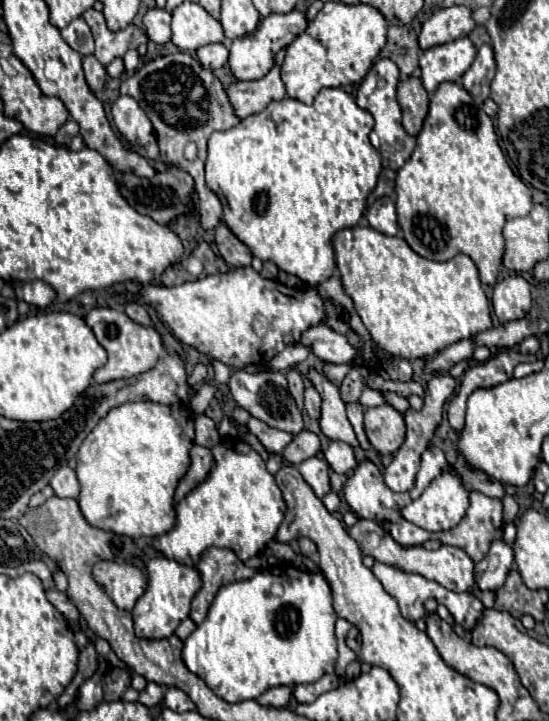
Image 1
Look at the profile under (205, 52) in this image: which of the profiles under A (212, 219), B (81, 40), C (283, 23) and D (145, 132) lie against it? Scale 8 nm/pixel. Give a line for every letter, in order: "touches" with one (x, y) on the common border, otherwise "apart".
A: touches (204, 66)
B: apart
C: touches (229, 53)
D: apart

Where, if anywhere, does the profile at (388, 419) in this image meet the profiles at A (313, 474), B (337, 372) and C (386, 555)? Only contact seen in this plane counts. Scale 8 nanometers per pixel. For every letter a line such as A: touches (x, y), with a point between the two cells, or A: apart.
A: apart
B: apart
C: apart

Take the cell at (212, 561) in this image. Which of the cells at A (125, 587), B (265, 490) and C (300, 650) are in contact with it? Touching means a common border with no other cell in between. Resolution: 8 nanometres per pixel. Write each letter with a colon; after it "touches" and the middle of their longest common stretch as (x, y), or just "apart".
A: apart
B: touches (220, 547)
C: touches (218, 590)

